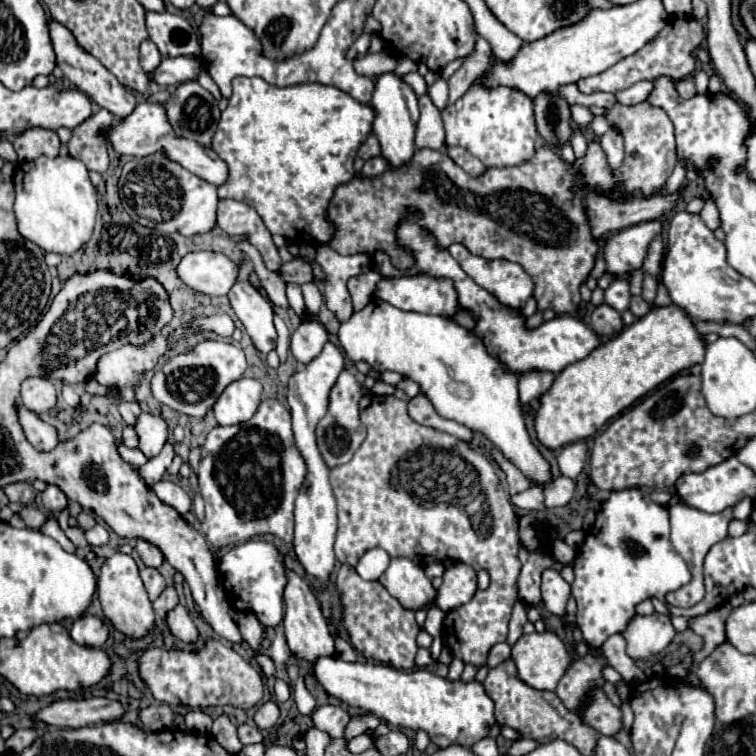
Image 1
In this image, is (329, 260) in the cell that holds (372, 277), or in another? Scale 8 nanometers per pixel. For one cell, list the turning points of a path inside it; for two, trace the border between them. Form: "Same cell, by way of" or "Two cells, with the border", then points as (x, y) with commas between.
Two cells, with the border (354, 312), (351, 296), (348, 291), (348, 281), (351, 278), (353, 278), (353, 276), (359, 276), (359, 274), (362, 274), (365, 271), (372, 269)

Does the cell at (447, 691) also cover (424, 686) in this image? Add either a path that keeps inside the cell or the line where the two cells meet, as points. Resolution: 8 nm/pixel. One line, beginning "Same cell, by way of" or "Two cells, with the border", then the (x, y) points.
Same cell, by way of (428, 693)

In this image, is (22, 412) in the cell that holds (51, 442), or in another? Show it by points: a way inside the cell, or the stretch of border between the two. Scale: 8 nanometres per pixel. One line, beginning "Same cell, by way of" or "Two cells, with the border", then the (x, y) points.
Same cell, by way of (38, 427)

